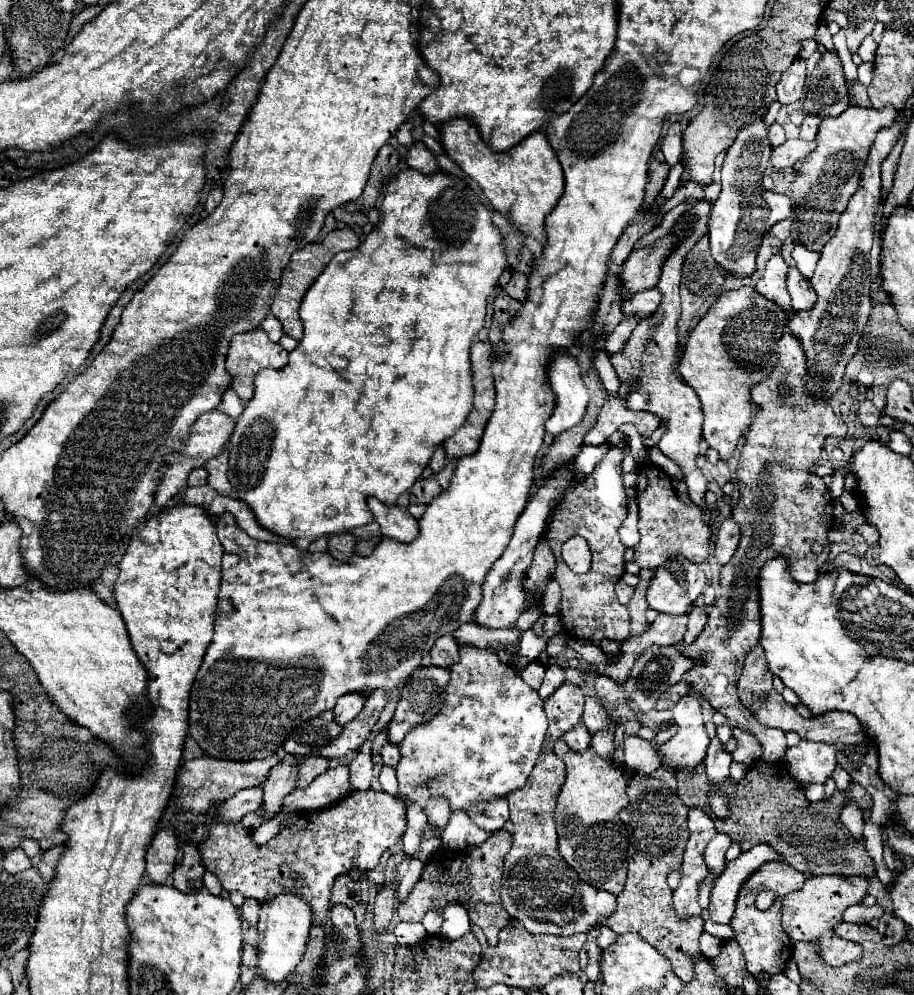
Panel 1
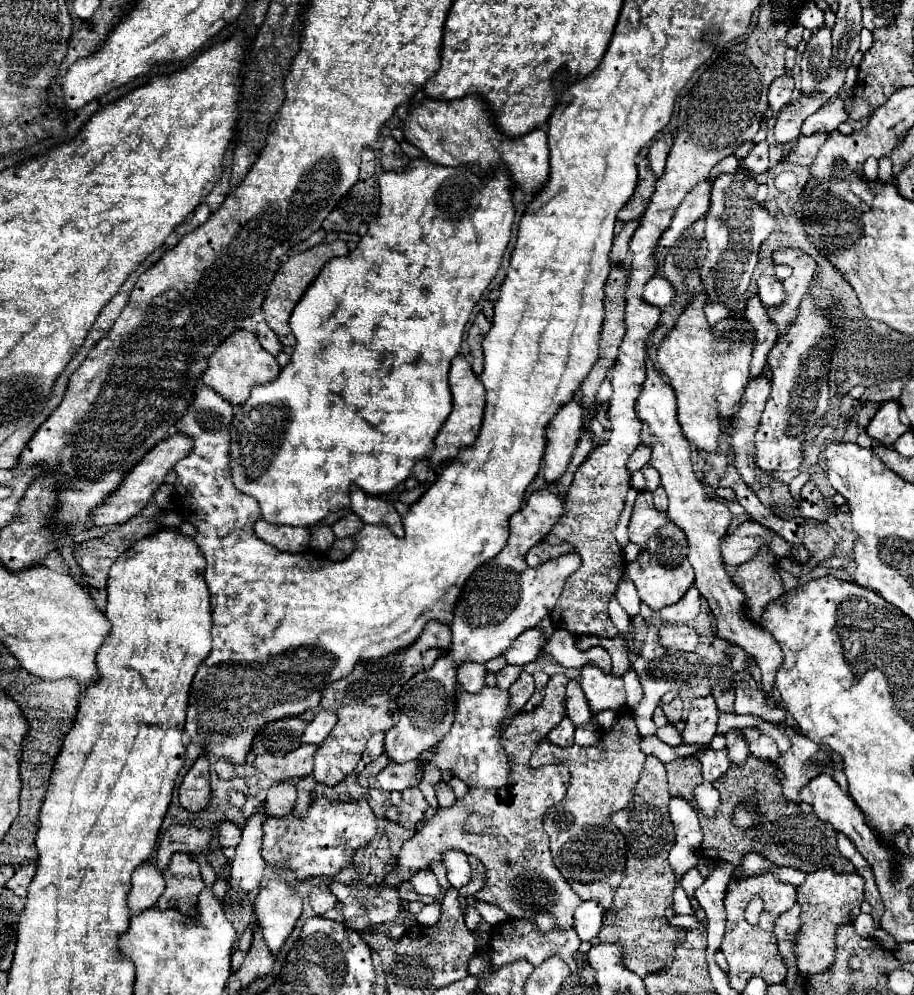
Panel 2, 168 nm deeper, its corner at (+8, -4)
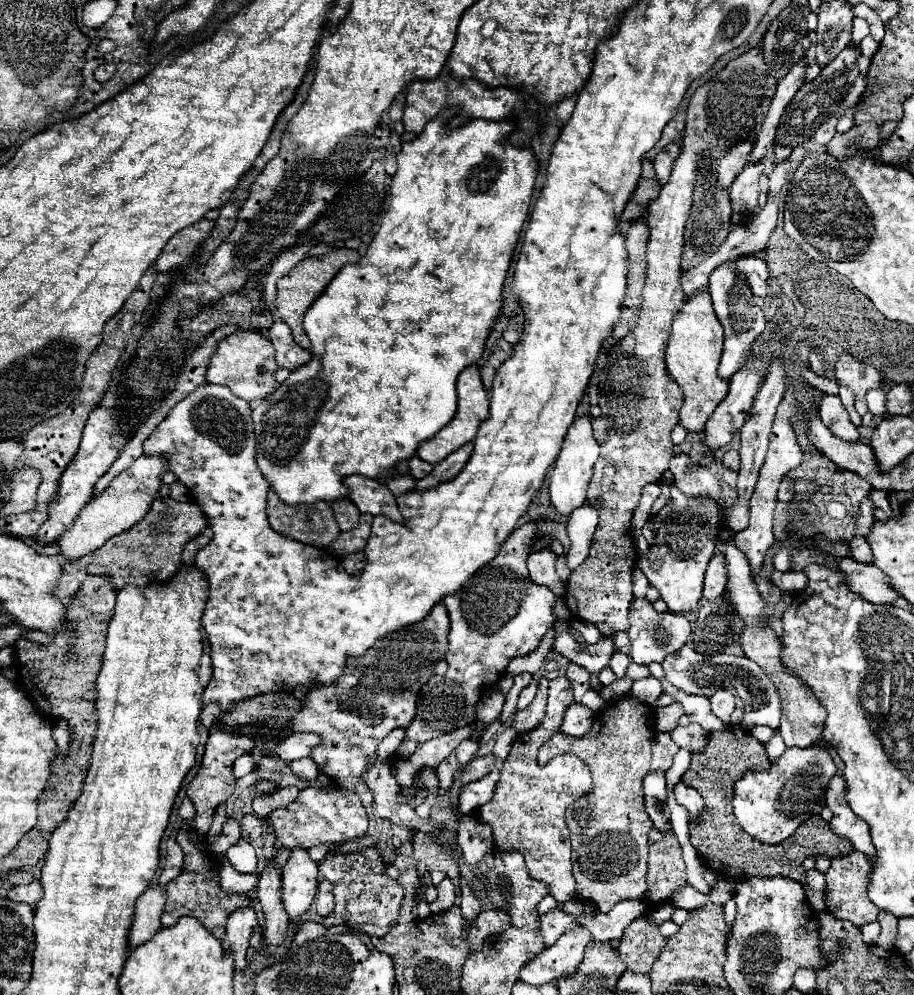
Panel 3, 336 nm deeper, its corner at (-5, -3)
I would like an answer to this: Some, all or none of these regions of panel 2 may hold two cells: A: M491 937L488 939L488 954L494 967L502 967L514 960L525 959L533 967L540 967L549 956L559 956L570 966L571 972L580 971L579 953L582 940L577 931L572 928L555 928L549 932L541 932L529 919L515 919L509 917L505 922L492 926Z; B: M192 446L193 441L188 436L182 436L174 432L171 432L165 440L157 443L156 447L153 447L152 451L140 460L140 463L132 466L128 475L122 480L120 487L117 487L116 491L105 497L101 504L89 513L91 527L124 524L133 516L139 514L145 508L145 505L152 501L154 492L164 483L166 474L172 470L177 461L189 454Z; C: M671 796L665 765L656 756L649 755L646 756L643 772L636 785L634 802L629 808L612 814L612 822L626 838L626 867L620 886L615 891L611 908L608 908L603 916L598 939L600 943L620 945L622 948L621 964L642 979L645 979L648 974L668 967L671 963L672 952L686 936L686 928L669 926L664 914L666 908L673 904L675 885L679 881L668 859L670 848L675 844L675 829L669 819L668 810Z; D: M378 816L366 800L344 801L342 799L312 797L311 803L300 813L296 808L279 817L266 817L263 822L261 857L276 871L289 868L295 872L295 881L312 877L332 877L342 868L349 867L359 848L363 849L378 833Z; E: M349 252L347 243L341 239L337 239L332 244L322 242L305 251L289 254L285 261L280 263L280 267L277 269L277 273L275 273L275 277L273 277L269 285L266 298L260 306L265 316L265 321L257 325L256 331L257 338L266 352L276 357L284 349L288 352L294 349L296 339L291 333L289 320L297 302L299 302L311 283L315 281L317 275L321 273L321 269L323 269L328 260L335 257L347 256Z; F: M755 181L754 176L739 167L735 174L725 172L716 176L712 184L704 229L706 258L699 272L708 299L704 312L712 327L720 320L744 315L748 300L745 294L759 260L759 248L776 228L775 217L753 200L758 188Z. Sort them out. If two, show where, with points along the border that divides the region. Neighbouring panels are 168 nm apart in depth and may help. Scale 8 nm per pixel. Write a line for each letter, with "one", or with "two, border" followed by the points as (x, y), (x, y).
A: one
B: one
C: one
D: one
E: two, border (264, 322), (277, 336), (284, 348)
F: one

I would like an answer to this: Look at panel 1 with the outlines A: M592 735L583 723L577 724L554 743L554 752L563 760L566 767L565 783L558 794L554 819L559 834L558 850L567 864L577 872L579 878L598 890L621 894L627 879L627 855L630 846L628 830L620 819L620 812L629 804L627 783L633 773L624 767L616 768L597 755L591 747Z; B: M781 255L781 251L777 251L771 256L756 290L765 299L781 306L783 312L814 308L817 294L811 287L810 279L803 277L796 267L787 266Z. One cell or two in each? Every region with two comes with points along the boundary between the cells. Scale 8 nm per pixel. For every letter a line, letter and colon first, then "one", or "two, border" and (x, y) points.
A: two, border (562, 739), (574, 751), (582, 751), (586, 747), (590, 747)
B: two, border (789, 267), (785, 274), (785, 286), (792, 311)

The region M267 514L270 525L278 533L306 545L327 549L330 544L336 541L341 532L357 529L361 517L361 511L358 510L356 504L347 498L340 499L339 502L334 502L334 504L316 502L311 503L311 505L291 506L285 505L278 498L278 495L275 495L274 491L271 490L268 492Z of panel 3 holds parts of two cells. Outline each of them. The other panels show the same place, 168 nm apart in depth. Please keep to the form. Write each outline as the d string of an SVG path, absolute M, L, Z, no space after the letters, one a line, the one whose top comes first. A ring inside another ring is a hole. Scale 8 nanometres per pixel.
M269 490L267 498L268 521L272 528L286 537L300 541L306 545L318 548L329 548L330 544L336 541L341 534L341 529L334 518L331 504L326 502L311 503L311 505L291 506L285 505L283 501L275 495L274 491Z
M340 499L339 502L331 504L334 518L338 522L341 532L353 531L357 529L361 517L361 511L358 510L355 503L350 499Z

